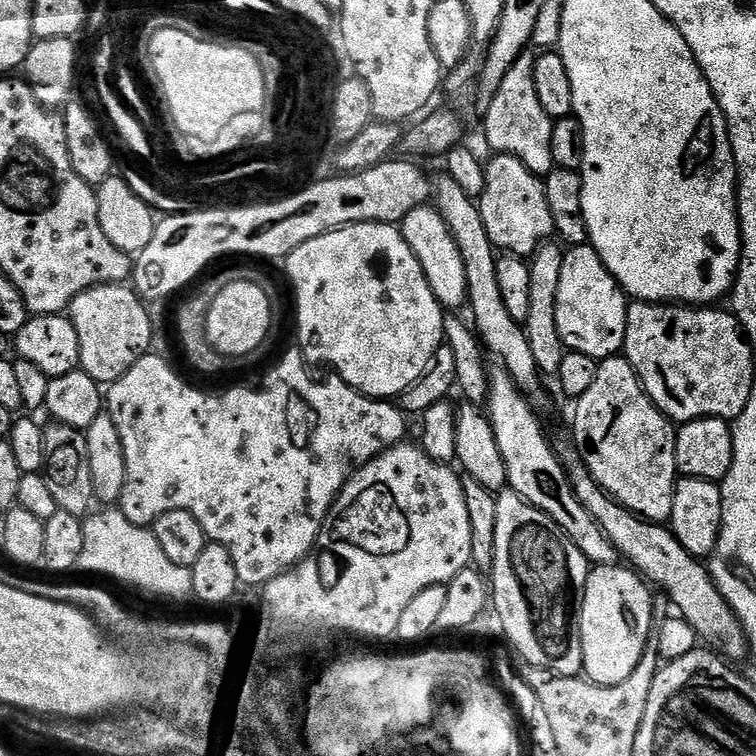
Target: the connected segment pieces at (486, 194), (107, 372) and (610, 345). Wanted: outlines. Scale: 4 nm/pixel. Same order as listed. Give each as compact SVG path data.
M496 154L491 158L493 160L487 161L484 170L484 189L478 197L482 226L486 226L486 234L490 238L493 249L521 258L531 257L532 253L554 232L554 218L550 218L550 206L546 202L541 177L535 176L522 161L513 156Z
M99 284L96 288L88 288L74 298L70 307L70 319L74 330L78 332L80 368L86 374L90 374L90 378L94 378L97 384L113 384L151 349L148 347L152 344L152 320L144 307L145 301L131 287L124 284Z
M578 244L565 251L562 274L558 277L556 322L567 351L586 354L598 362L617 355L624 347L629 303L624 289L606 270L591 244Z

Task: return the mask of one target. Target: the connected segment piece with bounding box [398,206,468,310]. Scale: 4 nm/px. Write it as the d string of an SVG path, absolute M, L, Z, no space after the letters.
M432 206L415 208L410 210L410 214L406 214L398 227L414 258L418 258L426 274L426 282L430 282L430 290L434 290L436 301L448 310L456 310L459 304L463 305L468 299L466 268L462 266L462 254L458 254L458 244L454 242L442 214Z

